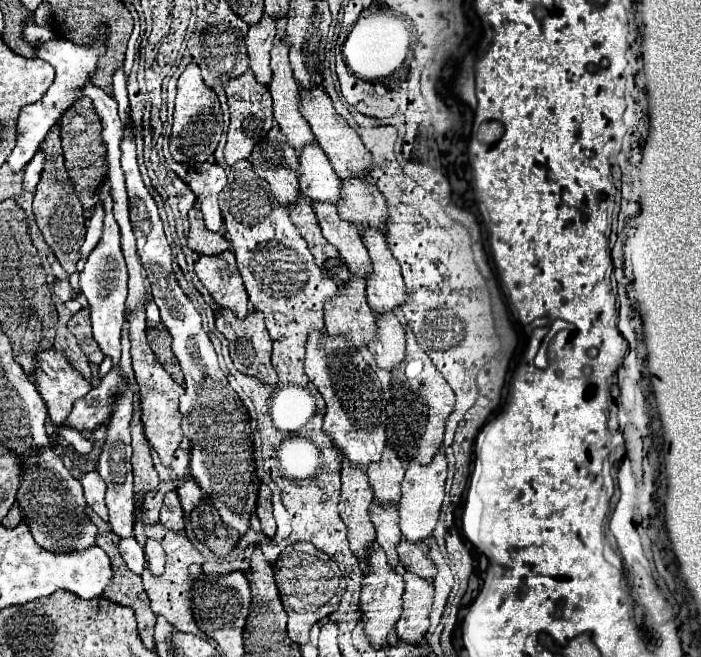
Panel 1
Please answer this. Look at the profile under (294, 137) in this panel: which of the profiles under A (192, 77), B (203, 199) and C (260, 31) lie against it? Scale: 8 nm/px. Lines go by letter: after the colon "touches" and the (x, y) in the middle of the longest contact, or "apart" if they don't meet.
A: apart
B: apart
C: touches (269, 60)

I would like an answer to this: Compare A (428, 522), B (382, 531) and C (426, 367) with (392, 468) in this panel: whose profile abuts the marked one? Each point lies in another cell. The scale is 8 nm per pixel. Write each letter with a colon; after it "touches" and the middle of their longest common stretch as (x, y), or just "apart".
A: touches (401, 483)
B: touches (384, 503)
C: touches (396, 453)

